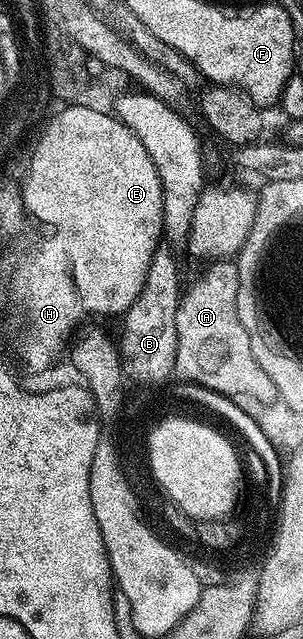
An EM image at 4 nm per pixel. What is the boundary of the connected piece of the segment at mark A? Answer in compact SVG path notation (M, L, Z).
M213 262L206 268L209 269L190 288L188 285L182 291L179 310L175 314L176 375L228 397L246 396L257 404L276 401L275 382L271 382L252 356L250 339L236 312L236 295L239 292L236 263Z

